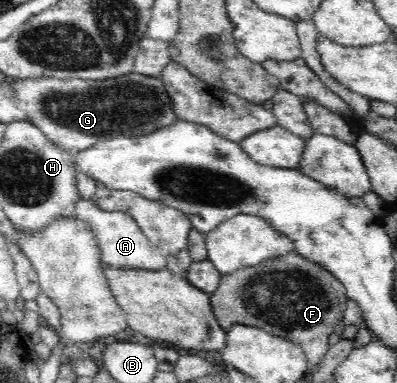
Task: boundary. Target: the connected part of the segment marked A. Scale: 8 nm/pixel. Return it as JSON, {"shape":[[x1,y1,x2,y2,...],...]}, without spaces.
{"shape":[[79,198,75,204,74,215,94,226,99,248,102,250,102,262,111,268,159,270,166,267,166,257,151,244,151,241,127,213,105,213,97,207,92,198]]}

